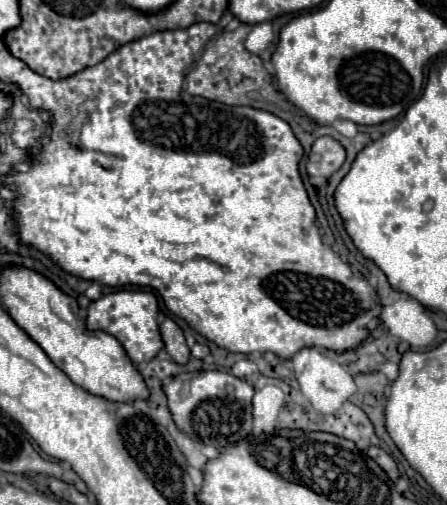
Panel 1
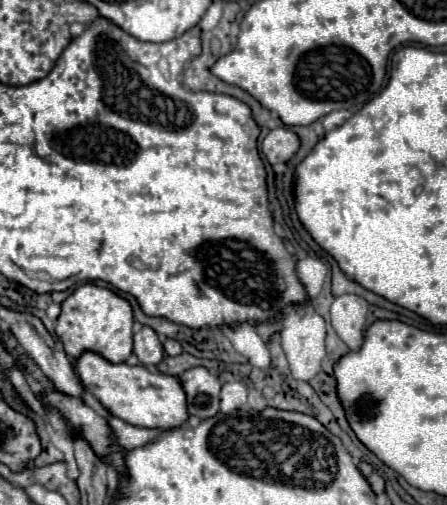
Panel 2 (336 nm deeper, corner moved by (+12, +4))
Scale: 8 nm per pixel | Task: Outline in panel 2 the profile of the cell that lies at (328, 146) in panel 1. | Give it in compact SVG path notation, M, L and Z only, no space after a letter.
M272 129L264 141L262 141L262 151L266 155L268 161L274 163L282 163L288 161L300 147L300 139L296 133L288 131L288 129Z

